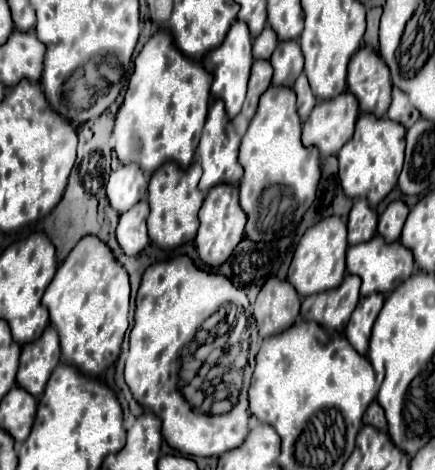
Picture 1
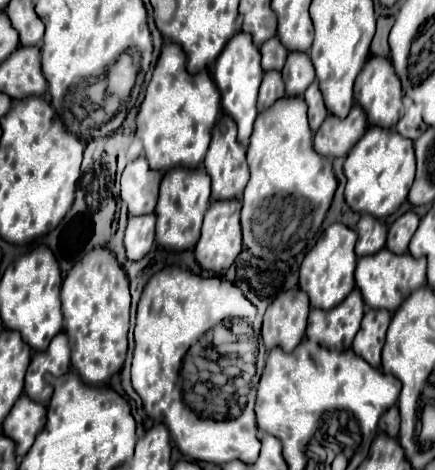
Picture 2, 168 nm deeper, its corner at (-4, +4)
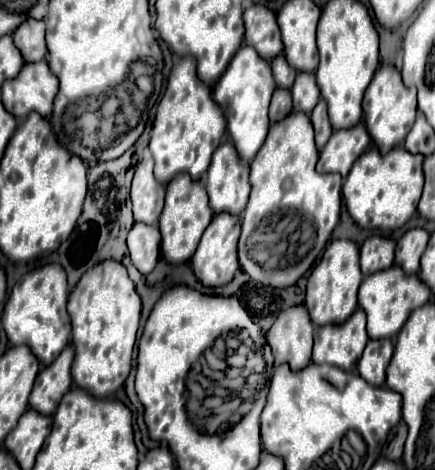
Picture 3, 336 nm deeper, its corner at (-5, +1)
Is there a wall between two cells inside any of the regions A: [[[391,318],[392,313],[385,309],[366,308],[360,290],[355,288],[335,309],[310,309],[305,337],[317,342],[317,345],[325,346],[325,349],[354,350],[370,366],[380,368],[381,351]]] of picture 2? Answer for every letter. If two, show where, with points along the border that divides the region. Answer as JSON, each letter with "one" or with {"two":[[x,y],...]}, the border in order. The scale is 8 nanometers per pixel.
{"A":{"two":[[366,308],[352,339],[351,348]]}}

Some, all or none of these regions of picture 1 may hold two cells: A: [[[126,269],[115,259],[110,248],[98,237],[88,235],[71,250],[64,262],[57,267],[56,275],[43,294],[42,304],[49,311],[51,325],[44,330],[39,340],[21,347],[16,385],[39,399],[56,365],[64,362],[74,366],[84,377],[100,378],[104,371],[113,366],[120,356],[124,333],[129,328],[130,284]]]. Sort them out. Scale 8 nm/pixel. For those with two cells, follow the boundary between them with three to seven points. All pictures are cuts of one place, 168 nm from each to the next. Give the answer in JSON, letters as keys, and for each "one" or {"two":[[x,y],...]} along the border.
{"A":{"two":[[51,324],[58,336],[60,358],[62,361]]}}

